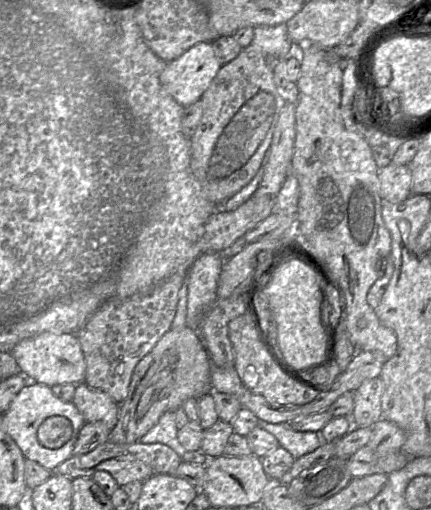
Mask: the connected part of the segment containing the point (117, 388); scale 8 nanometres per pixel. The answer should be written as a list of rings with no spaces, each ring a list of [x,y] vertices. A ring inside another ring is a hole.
[[[192,264],[184,271],[173,273],[147,293],[127,299],[107,300],[92,314],[78,333],[86,363],[83,383],[105,392],[118,404],[126,399],[136,365],[172,328],[179,291],[191,266]]]

